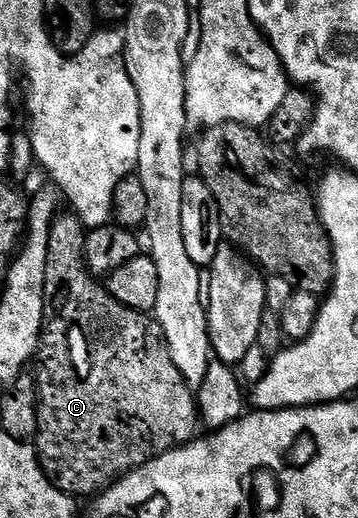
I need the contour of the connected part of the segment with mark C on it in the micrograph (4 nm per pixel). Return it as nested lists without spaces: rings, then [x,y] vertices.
[[[60,212],[52,221],[50,228],[50,244],[46,244],[46,284],[44,285],[44,330],[40,333],[40,348],[38,351],[38,363],[40,371],[35,371],[36,389],[38,391],[38,428],[34,445],[40,460],[40,466],[44,470],[44,475],[49,481],[62,492],[80,496],[89,494],[95,496],[101,490],[108,489],[113,482],[122,474],[129,470],[137,470],[142,464],[146,464],[152,458],[166,453],[167,450],[175,450],[178,446],[185,446],[186,443],[197,437],[196,425],[201,425],[202,419],[198,413],[196,405],[196,395],[190,389],[184,377],[174,368],[170,360],[170,351],[164,342],[164,336],[160,332],[159,326],[147,314],[140,314],[137,310],[131,310],[115,302],[109,296],[107,289],[100,286],[97,279],[88,270],[84,263],[84,249],[86,248],[86,227],[84,221],[75,212]]]

